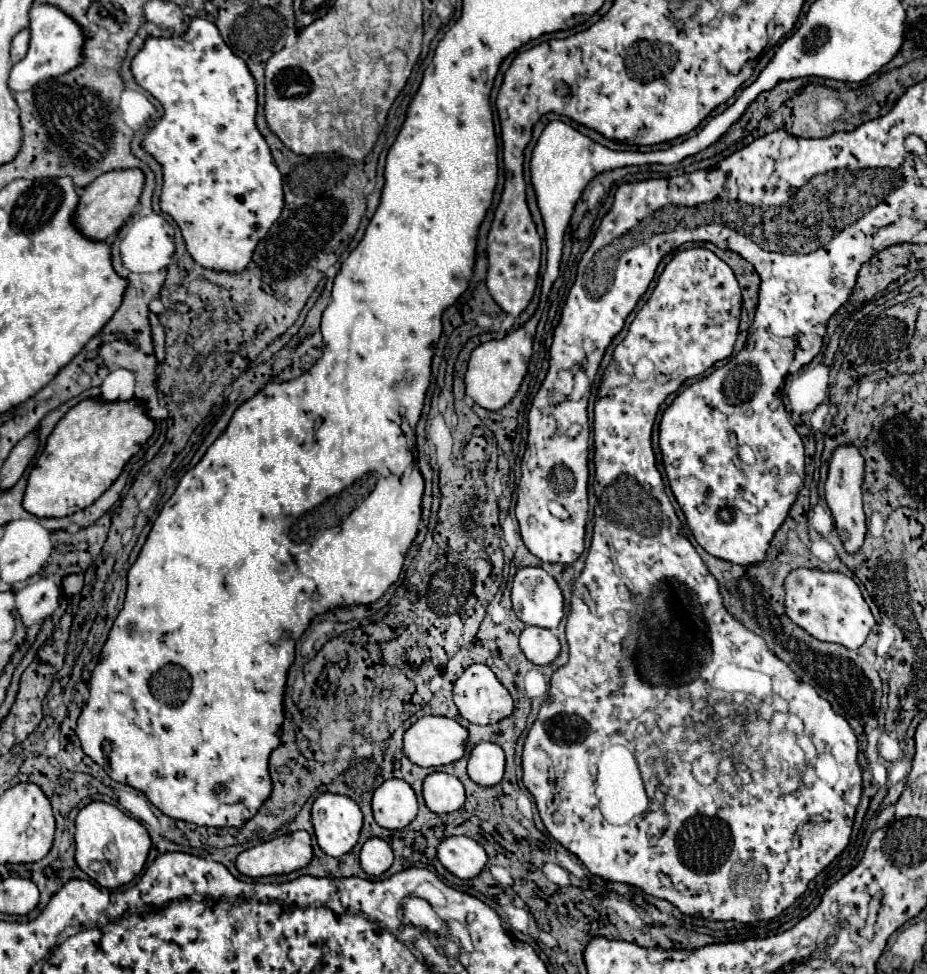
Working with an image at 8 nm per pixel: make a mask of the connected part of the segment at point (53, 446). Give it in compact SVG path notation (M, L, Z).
M84 399L74 405L54 427L46 439L46 447L40 453L34 469L28 475L26 493L22 507L36 517L68 517L84 507L92 505L120 475L128 459L142 449L142 445L154 433L154 421L146 415L144 407L138 401L124 403L102 403L98 399Z

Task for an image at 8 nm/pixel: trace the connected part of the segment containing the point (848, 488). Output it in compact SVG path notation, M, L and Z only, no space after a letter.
M840 445L834 449L830 465L828 465L828 479L826 479L826 503L834 515L838 535L844 541L848 553L854 553L864 543L866 533L866 517L862 509L862 483L864 483L864 457L856 445Z

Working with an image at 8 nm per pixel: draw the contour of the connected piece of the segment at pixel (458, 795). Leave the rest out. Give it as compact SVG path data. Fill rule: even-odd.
M434 771L424 779L424 801L434 813L452 813L464 805L464 787L454 775Z

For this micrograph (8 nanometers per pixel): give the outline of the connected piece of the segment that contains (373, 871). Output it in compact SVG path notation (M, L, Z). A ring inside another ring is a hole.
M380 837L368 839L360 849L360 865L368 875L382 875L392 865L390 845Z

